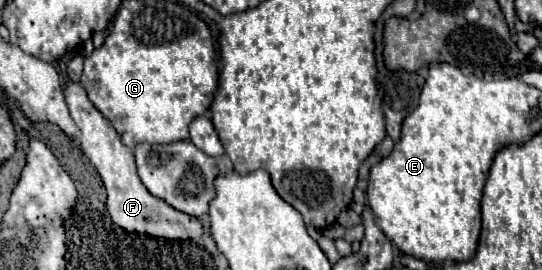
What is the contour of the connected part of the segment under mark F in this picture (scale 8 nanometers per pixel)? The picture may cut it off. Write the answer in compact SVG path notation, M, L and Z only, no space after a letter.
M68 81L64 87L64 97L68 103L70 115L80 129L80 147L82 147L84 155L90 159L90 163L96 167L96 171L102 175L102 181L104 181L104 187L108 193L106 207L108 207L112 221L126 231L148 233L148 235L160 237L160 239L200 237L204 231L202 221L172 209L170 205L166 205L164 201L160 201L148 193L148 189L142 185L142 181L136 173L134 151L128 149L120 141L120 137L116 135L116 131L108 123L108 119L104 119L104 115L100 115L100 111L92 105L92 101L88 99L88 93L84 91L84 85L80 81Z

